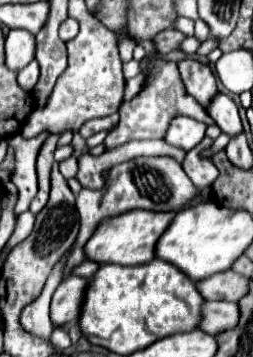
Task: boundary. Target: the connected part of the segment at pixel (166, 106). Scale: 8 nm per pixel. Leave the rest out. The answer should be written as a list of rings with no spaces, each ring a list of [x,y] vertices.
[[[156,62],[150,68],[142,68],[144,72],[150,74],[146,88],[132,100],[122,102],[118,114],[120,114],[120,122],[118,126],[108,134],[108,138],[104,140],[106,148],[116,148],[120,144],[126,144],[130,140],[160,140],[164,138],[168,124],[174,116],[198,116],[200,122],[204,124],[214,124],[214,120],[208,116],[208,112],[204,108],[200,108],[200,104],[196,104],[196,100],[192,100],[192,96],[188,96],[182,80],[180,80],[180,72],[176,62]]]

